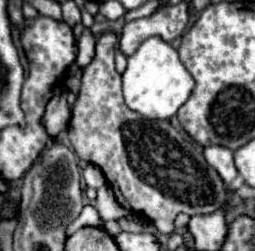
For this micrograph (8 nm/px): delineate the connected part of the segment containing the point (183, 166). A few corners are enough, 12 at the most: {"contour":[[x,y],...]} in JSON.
{"contour":[[114,34],[68,128],[118,204],[172,234],[222,208],[202,146],[126,108]]}

